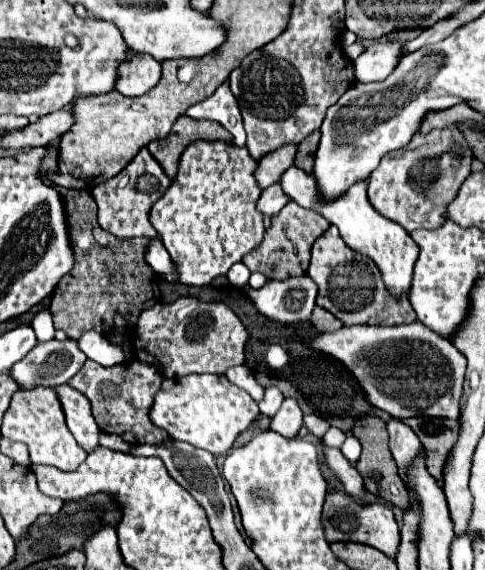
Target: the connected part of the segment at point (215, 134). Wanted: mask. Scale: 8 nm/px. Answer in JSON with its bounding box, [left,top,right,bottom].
[148,116,232,180]

